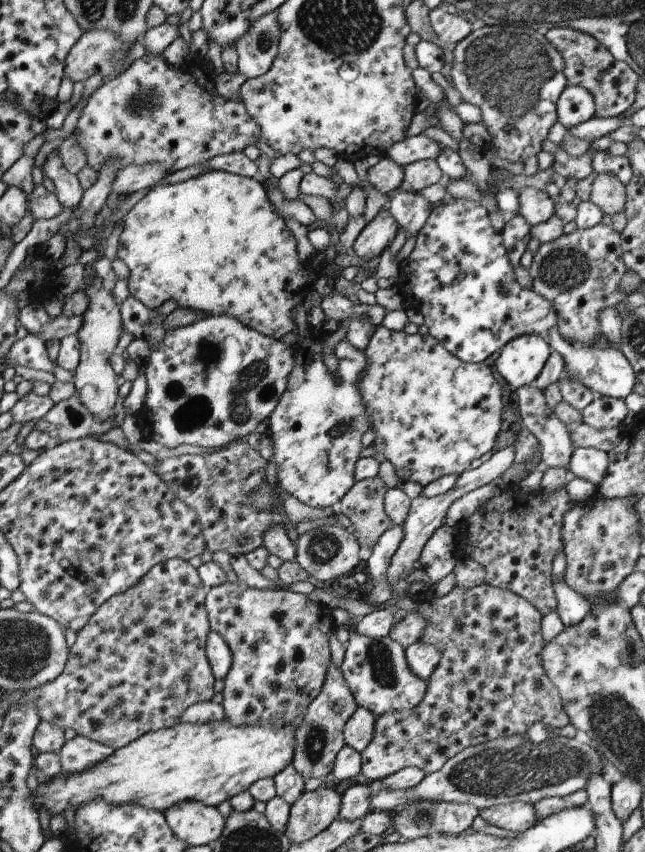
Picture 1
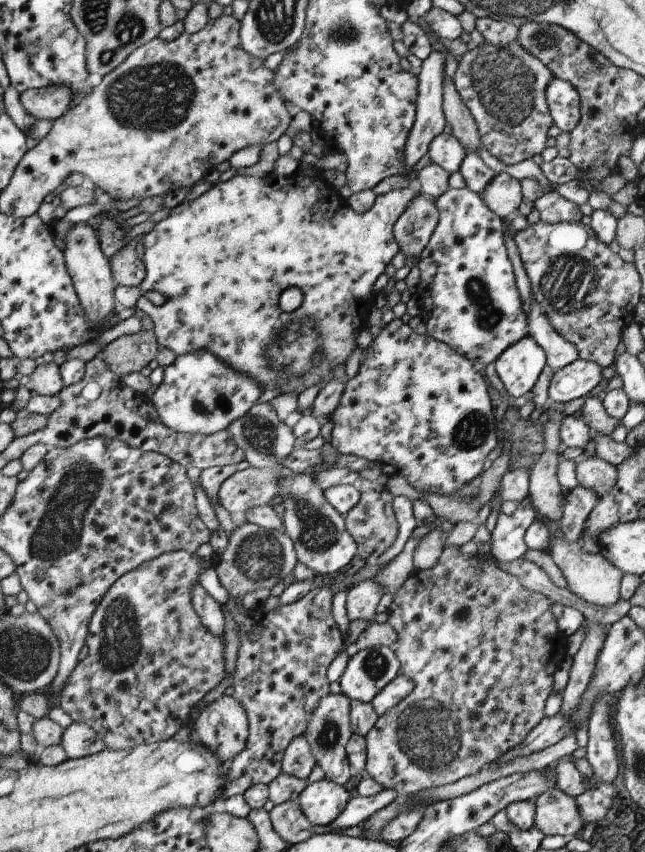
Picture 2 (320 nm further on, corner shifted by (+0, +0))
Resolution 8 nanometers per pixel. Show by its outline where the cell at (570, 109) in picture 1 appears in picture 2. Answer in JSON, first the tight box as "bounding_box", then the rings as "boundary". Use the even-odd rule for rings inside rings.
{"bounding_box":[546,77,580,132],"boundary":[[[554,77],[546,88],[552,120],[562,132],[572,132],[580,120],[580,95],[570,82]]]}

